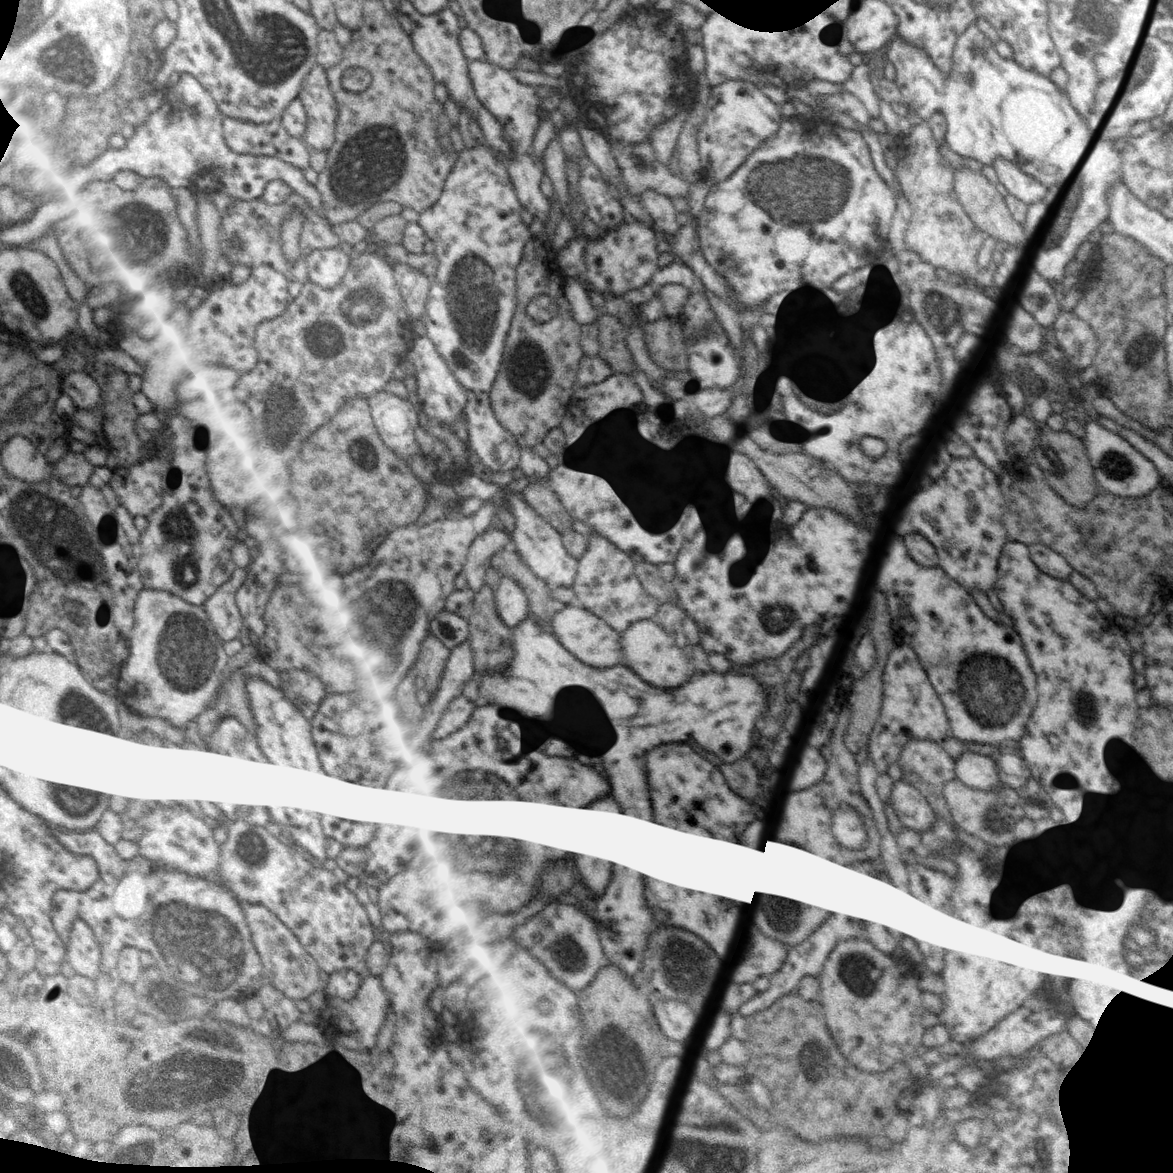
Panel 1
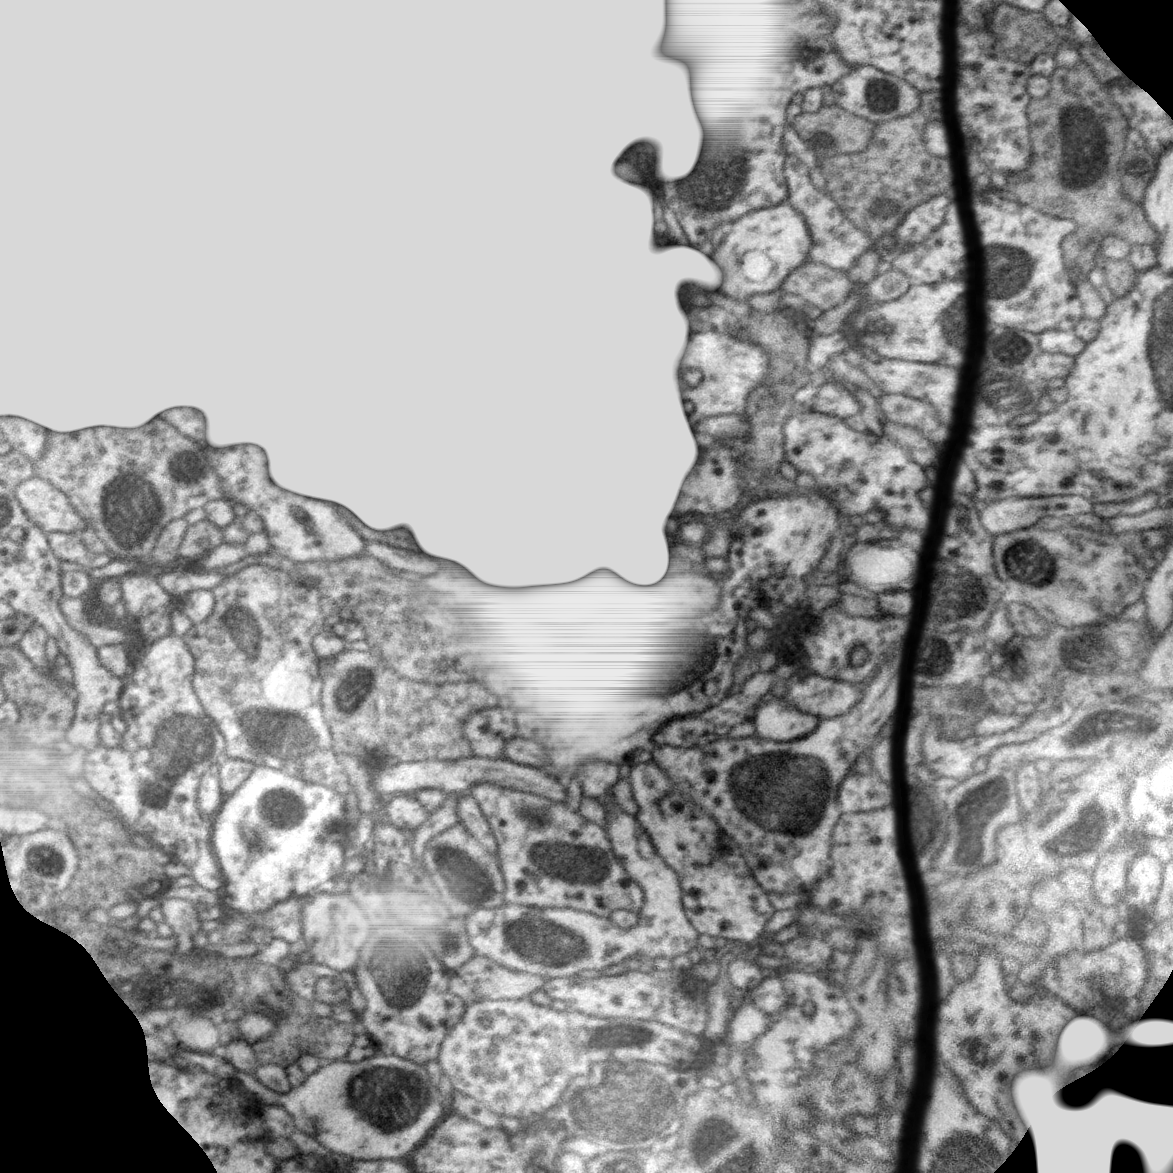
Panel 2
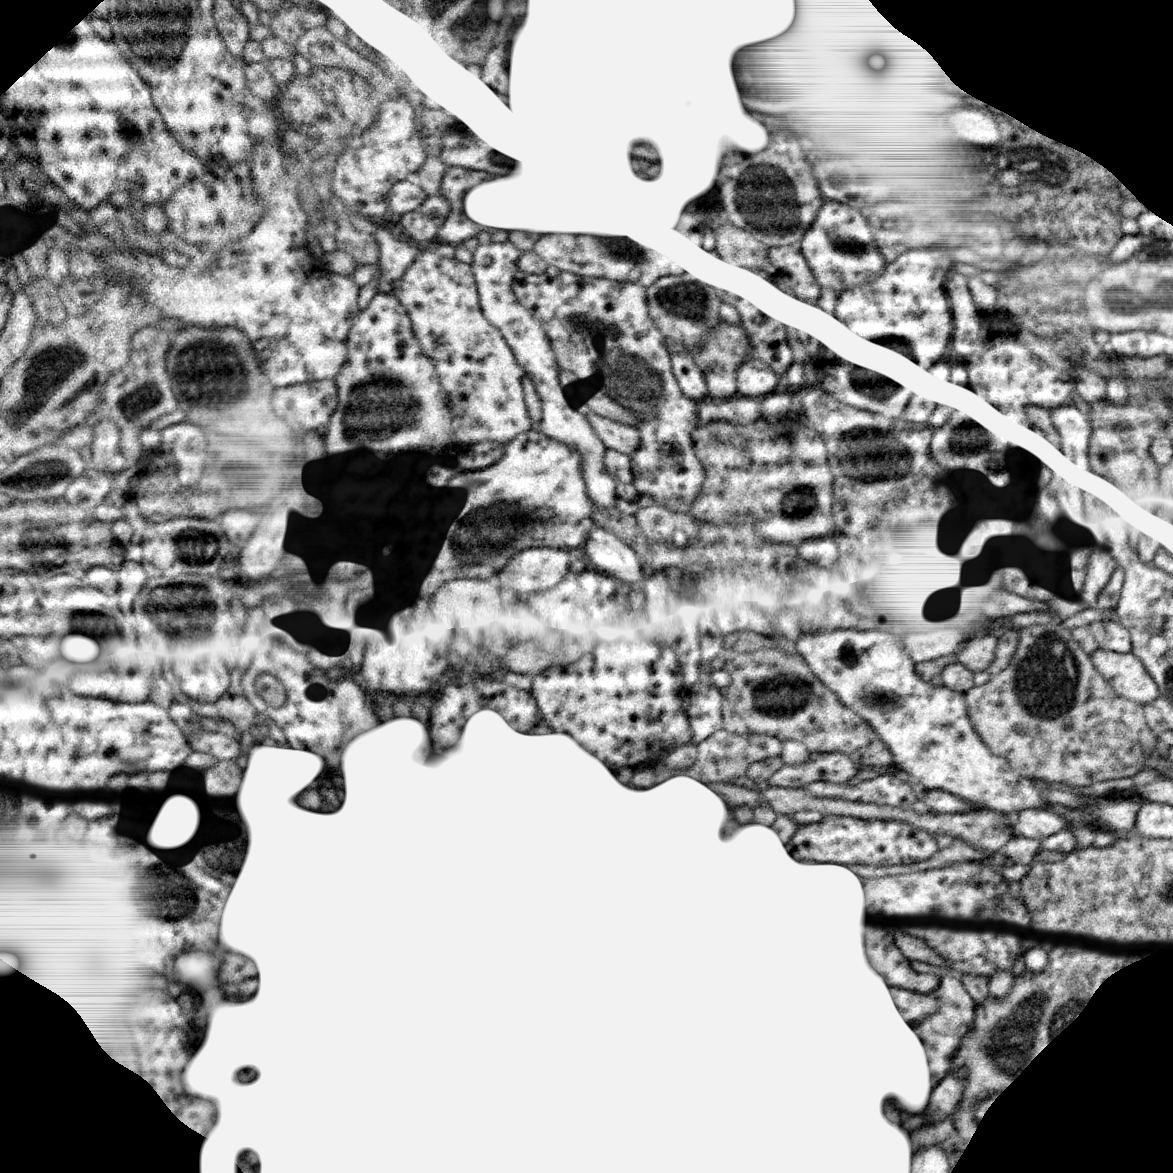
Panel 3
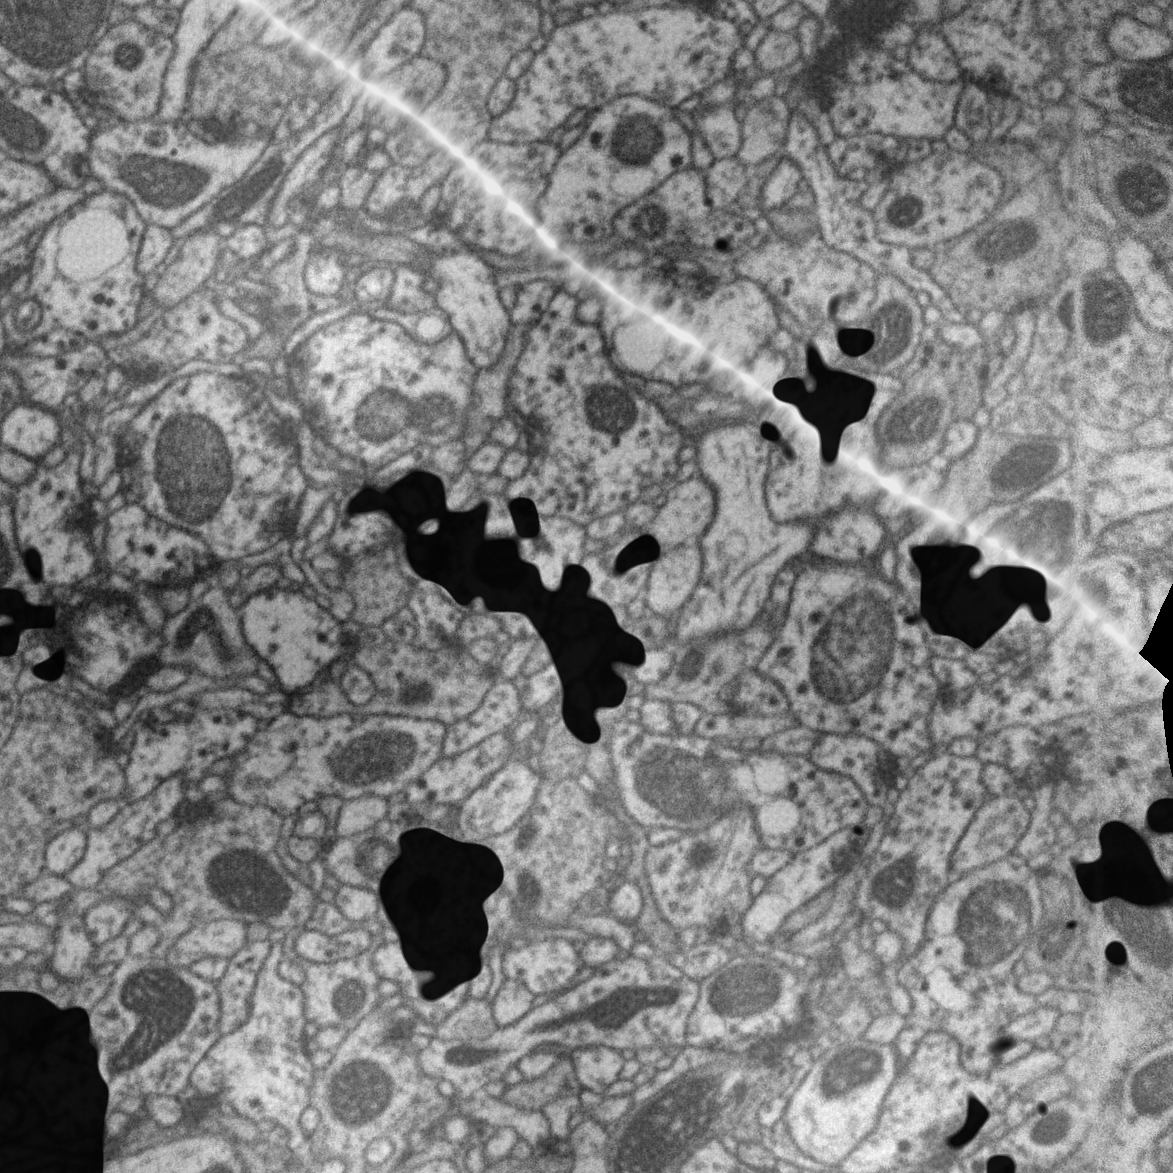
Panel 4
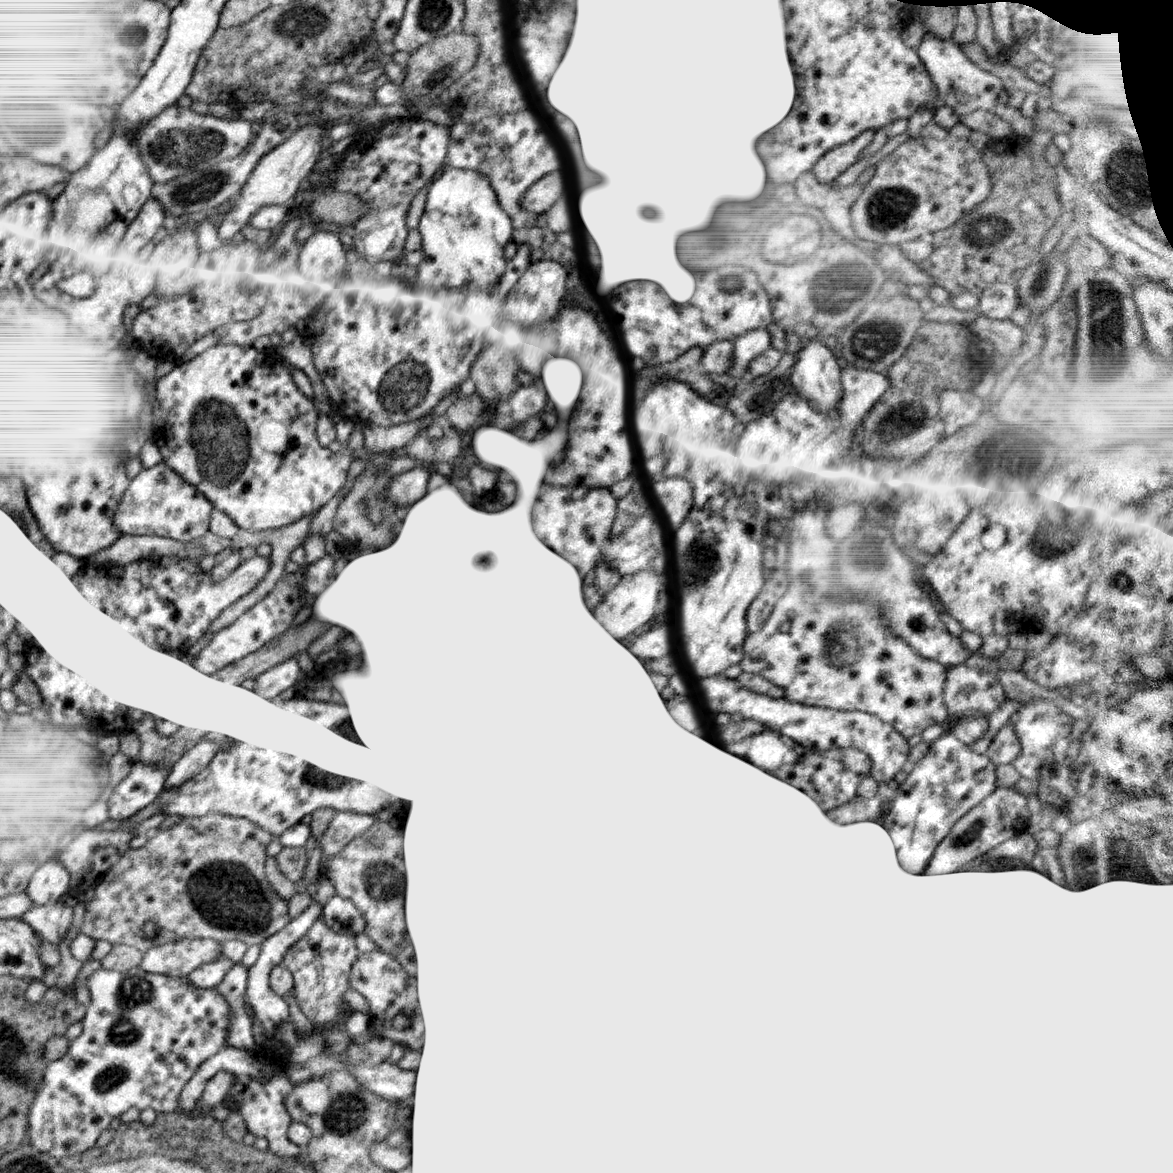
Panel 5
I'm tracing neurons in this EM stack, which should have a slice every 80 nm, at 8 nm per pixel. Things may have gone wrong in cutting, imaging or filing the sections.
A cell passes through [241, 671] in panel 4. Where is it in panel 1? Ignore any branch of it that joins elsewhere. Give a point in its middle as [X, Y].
[641, 172]

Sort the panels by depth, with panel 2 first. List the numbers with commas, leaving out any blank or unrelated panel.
2, 3, 5, 1, 4

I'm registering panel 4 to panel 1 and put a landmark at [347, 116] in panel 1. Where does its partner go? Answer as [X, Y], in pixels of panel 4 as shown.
[198, 911]

